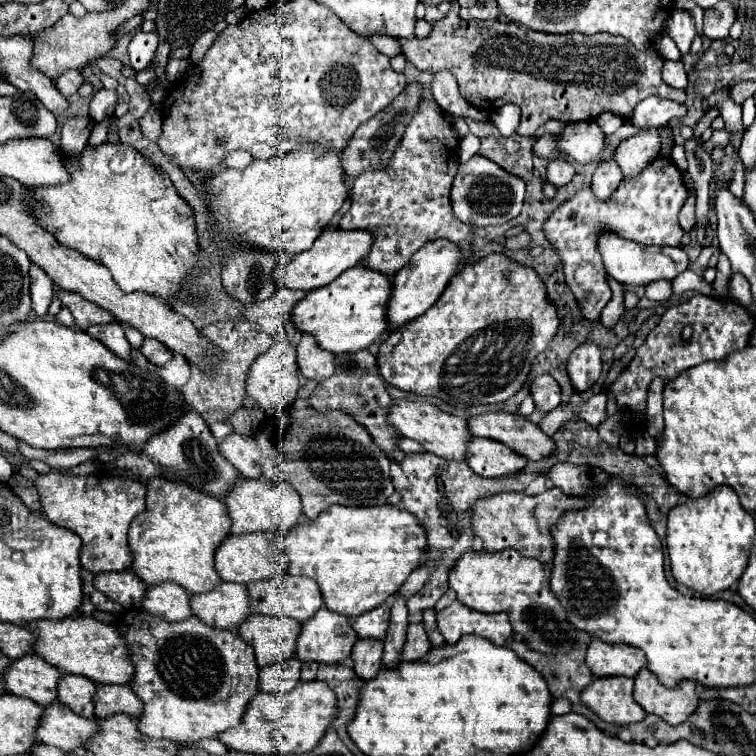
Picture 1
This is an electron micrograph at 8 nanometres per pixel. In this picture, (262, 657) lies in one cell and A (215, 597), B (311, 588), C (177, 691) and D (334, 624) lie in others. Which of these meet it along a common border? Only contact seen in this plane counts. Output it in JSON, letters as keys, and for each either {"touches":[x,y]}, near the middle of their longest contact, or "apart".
{"A":{"touches":[242,621]},"B":{"touches":[278,614]},"C":{"touches":[251,648]},"D":{"touches":[296,640]}}

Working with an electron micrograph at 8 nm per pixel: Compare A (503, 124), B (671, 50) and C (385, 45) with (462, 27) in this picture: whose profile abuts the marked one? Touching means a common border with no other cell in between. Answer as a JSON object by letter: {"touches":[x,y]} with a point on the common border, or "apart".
{"A":{"touches":[516,105]},"B":{"touches":[660,56]},"C":{"touches":[401,46]}}

